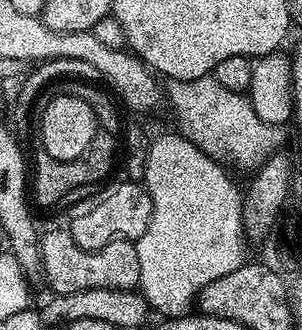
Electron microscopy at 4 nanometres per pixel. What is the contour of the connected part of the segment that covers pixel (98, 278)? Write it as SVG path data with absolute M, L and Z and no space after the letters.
M67 228L52 229L45 232L40 238L40 250L42 251L42 267L44 268L43 280L48 280L49 290L52 293L77 293L83 289L136 289L140 283L138 271L138 255L136 247L130 241L111 241L101 249L83 249L74 243L74 239L68 234Z

